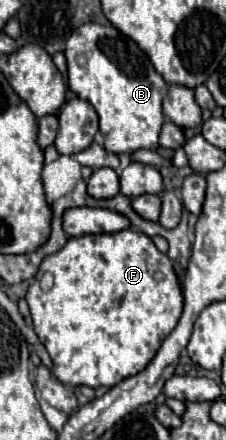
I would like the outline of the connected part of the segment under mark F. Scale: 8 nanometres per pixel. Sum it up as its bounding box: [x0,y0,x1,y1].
[26,229,184,389]

